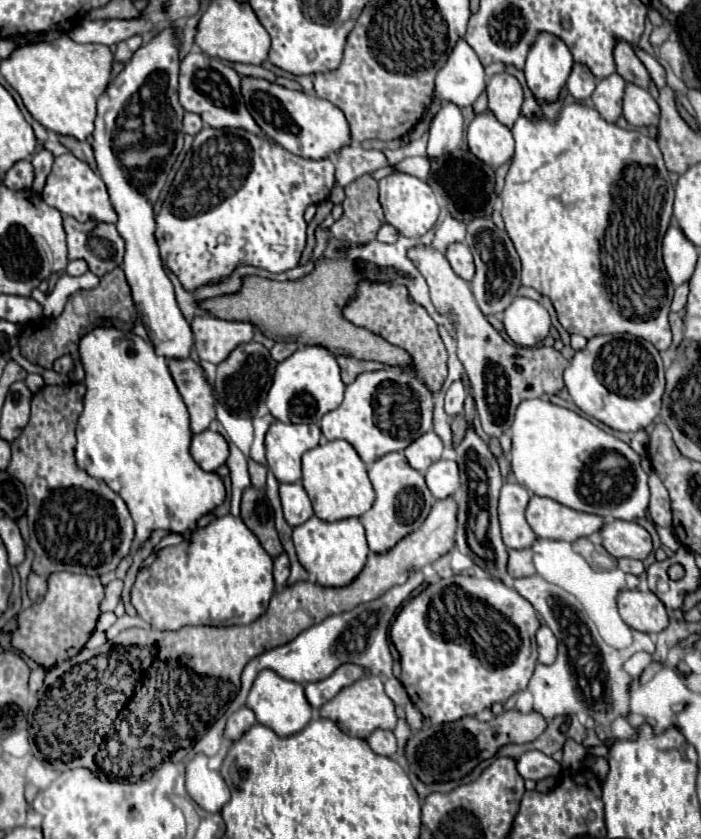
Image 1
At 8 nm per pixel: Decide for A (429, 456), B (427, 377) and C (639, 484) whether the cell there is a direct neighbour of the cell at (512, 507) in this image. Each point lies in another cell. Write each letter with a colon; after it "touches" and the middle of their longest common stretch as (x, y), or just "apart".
A: apart
B: apart
C: touches (522, 485)

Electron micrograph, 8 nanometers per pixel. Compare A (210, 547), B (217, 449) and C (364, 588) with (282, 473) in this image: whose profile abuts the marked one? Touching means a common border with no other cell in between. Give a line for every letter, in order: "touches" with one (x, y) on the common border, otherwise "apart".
A: apart
B: apart
C: apart

